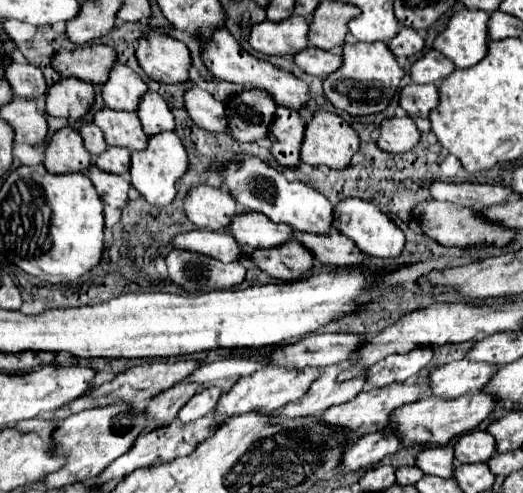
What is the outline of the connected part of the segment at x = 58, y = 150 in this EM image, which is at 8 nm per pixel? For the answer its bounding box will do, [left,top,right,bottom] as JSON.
[44,127,92,173]

